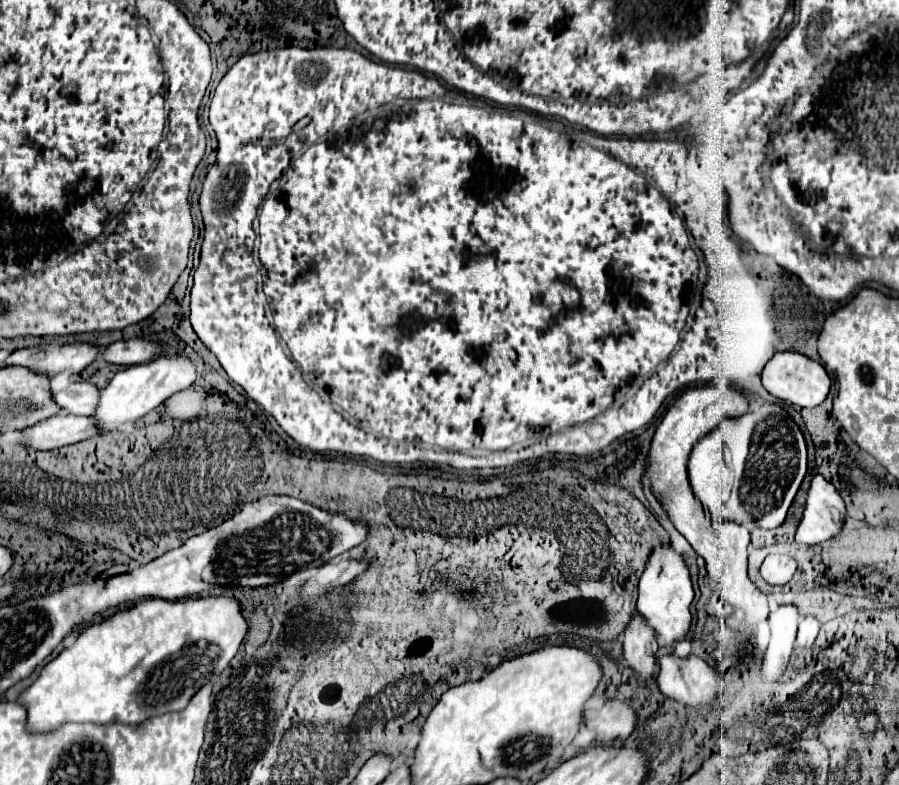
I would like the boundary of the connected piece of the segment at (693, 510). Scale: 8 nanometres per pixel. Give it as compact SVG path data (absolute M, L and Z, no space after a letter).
M708 384L708 386L688 388L670 406L670 410L666 412L654 434L648 456L648 474L652 490L656 490L656 494L658 492L662 494L662 508L668 514L674 528L690 542L696 554L700 554L706 560L712 586L718 588L718 592L726 602L732 602L734 608L740 608L740 612L744 612L746 626L756 626L758 622L768 618L770 608L766 594L748 578L750 532L734 522L724 522L722 526L714 526L710 518L704 514L702 504L692 494L686 472L686 462L692 446L704 434L712 432L722 418L740 416L748 412L748 408L750 408L748 398L730 384Z

